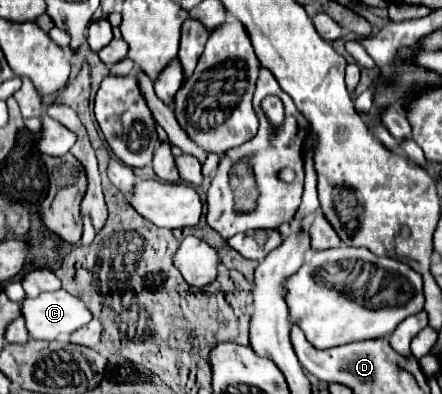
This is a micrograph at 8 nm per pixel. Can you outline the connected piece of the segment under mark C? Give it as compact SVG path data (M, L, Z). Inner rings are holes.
M66 290L44 292L38 298L26 298L22 302L22 316L26 320L30 336L36 340L68 340L74 330L86 326L92 320L92 312L88 310L88 306L78 296L72 296Z

